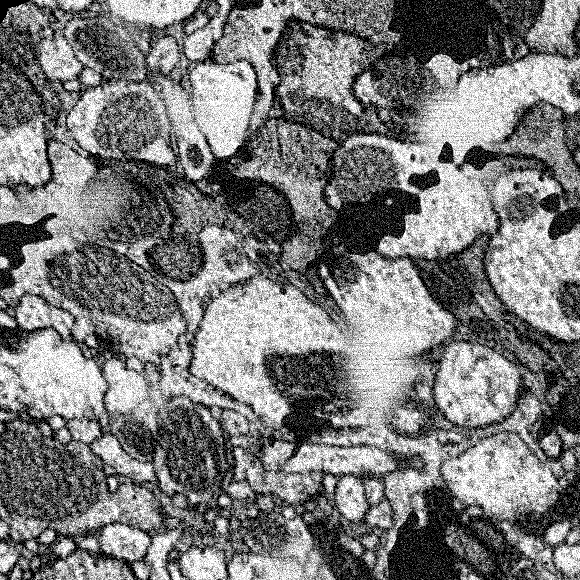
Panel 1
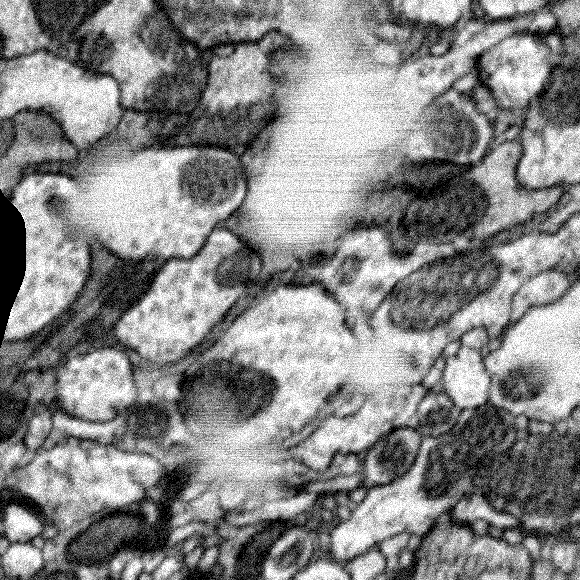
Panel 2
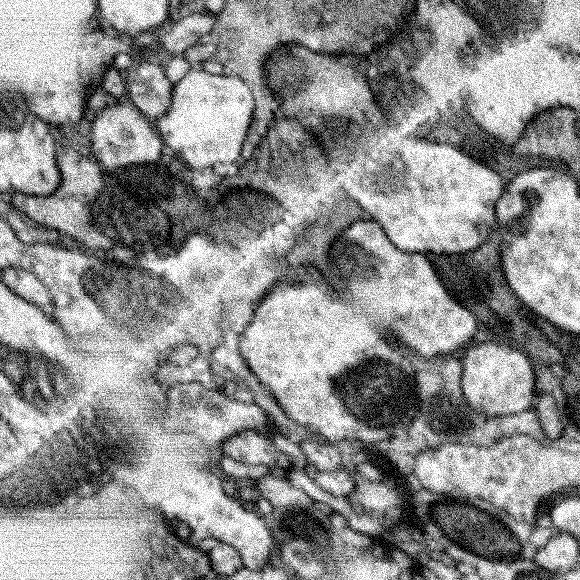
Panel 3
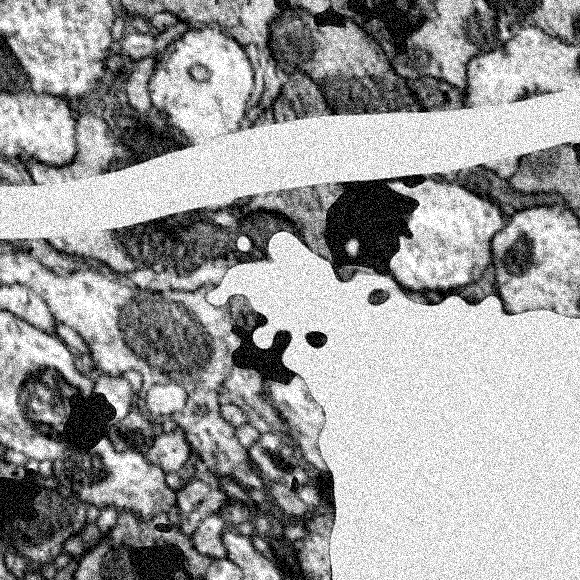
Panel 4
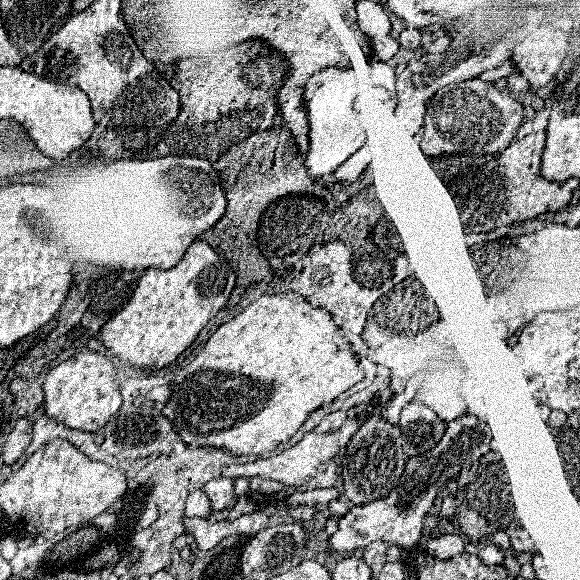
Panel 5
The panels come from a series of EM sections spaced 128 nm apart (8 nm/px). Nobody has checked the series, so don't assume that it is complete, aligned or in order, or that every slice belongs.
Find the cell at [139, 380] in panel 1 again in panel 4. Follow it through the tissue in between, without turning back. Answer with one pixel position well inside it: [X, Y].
[113, 397]

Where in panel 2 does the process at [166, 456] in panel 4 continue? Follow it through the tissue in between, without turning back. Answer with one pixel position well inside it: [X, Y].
[392, 407]

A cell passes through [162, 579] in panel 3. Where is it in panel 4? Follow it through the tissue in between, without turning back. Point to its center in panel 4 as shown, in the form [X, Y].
[109, 579]

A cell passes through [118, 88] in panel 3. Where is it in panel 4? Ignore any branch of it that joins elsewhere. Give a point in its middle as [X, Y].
[138, 47]

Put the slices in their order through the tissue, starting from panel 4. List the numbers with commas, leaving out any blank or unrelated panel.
4, 3, 2, 5, 1

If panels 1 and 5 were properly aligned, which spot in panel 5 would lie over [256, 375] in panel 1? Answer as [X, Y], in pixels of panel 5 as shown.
[303, 384]

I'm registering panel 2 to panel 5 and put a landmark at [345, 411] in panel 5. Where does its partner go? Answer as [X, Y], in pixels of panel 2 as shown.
[361, 403]

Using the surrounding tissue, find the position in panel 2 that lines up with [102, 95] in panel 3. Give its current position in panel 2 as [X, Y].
[468, 89]

